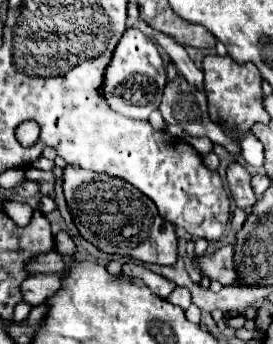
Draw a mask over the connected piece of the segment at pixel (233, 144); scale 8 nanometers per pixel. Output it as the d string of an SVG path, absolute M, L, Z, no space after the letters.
M176 76L166 84L160 112L166 124L180 124L192 136L210 136L214 144L224 146L233 155L240 153L239 144L210 122L206 94L192 88L182 76Z

